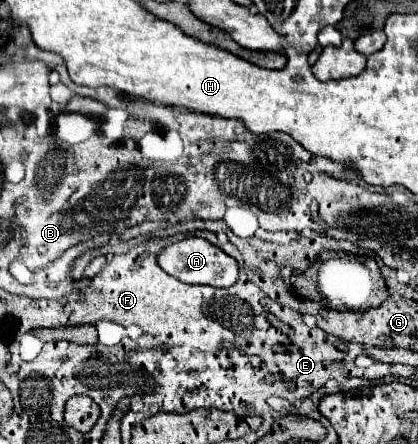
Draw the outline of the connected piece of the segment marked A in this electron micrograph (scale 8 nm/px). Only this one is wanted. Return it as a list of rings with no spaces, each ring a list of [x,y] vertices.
[[[195,236],[167,246],[159,254],[159,266],[167,274],[175,276],[177,280],[181,280],[185,284],[207,284],[213,288],[229,288],[239,280],[239,262],[235,258],[231,258],[229,254],[225,254],[215,244],[211,244],[203,238],[195,238]]]

